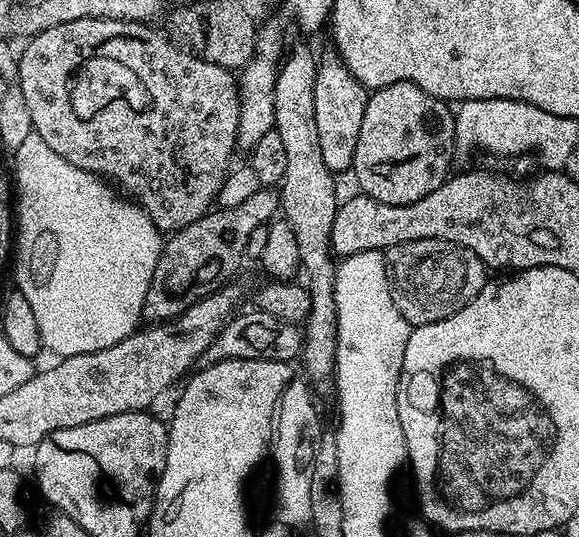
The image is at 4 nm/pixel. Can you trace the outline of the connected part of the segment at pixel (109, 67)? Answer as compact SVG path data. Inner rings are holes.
M57 24L57 28L49 28L37 37L30 39L24 45L27 47L21 50L18 55L19 77L17 87L25 96L34 133L39 134L41 140L45 140L45 144L49 144L49 148L53 148L53 152L57 152L57 156L69 160L69 164L77 164L77 168L88 170L91 174L97 174L108 183L118 187L130 201L140 206L151 217L153 224L160 232L174 232L193 224L193 220L201 220L201 216L205 216L207 211L216 205L216 198L222 182L233 166L231 157L234 156L235 152L237 153L239 83L236 75L217 64L206 62L198 54L188 52L184 47L172 42L164 31L162 34L161 31L155 30L156 27L151 24L141 30L141 38L145 40L145 44L143 42L137 46L133 44L133 48L139 48L139 50L123 50L123 52L97 50L97 44L95 46L93 44L71 44L77 40L75 38L77 32L83 32L81 28L85 30L83 24ZM105 54L109 56L109 62L97 58L97 56L105 56Z

